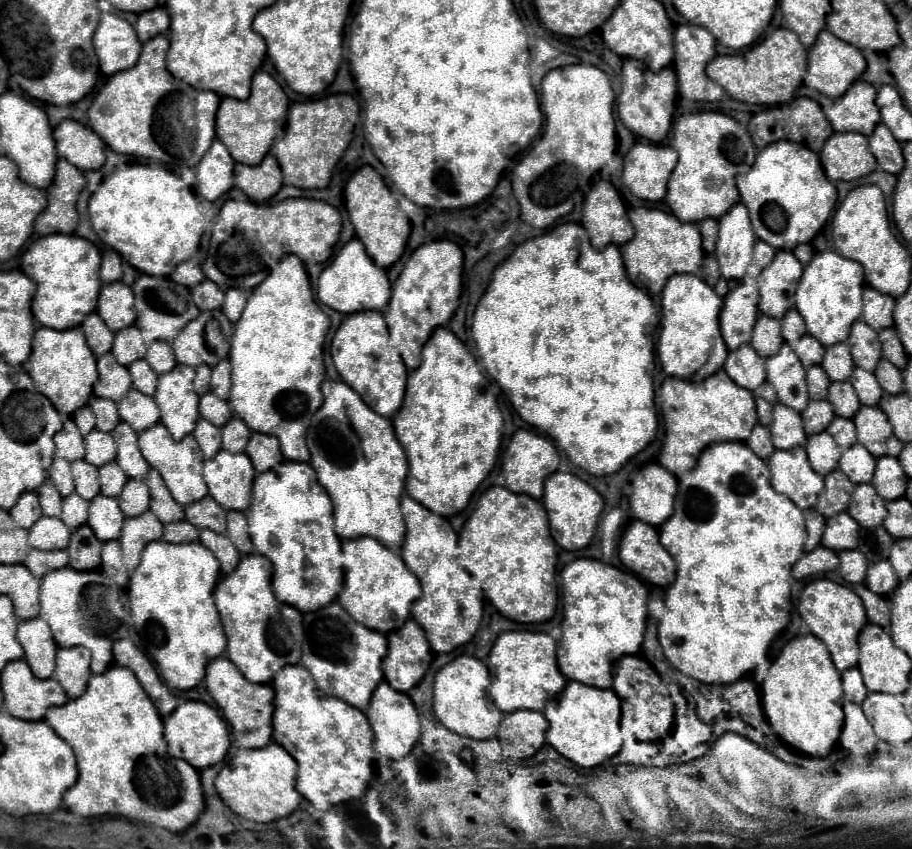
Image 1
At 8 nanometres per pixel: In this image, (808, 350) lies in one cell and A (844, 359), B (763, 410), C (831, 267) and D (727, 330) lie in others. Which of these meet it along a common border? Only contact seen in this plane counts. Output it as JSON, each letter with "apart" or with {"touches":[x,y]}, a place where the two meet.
{"A":{"touches":[823,355]},"B":"apart","C":{"touches":[817,340]},"D":"apart"}

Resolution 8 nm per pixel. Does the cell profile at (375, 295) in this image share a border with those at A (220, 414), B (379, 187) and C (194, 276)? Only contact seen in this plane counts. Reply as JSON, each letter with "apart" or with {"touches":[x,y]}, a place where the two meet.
{"A":"apart","B":{"touches":[368,255]},"C":"apart"}

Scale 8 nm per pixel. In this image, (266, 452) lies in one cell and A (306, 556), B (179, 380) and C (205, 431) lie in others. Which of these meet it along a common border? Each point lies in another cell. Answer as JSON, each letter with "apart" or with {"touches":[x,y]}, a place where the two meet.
{"A":{"touches":[274,466]},"B":"apart","C":"apart"}

